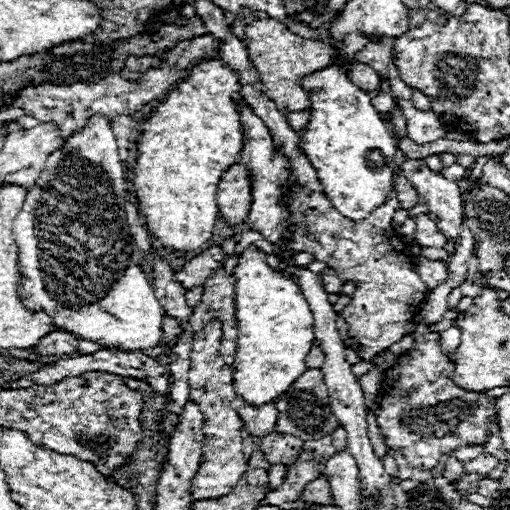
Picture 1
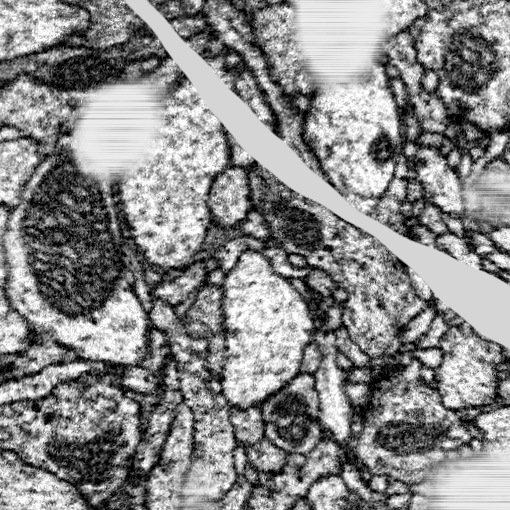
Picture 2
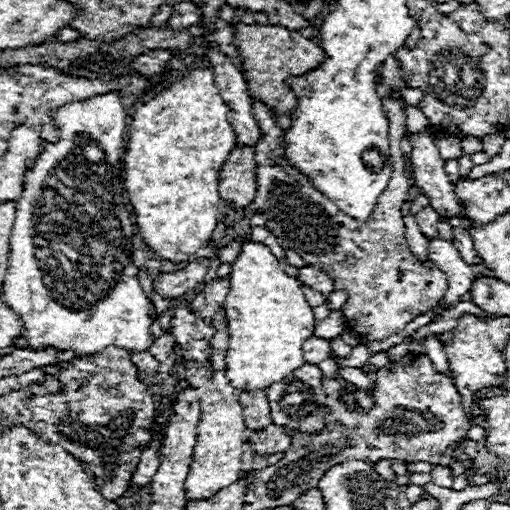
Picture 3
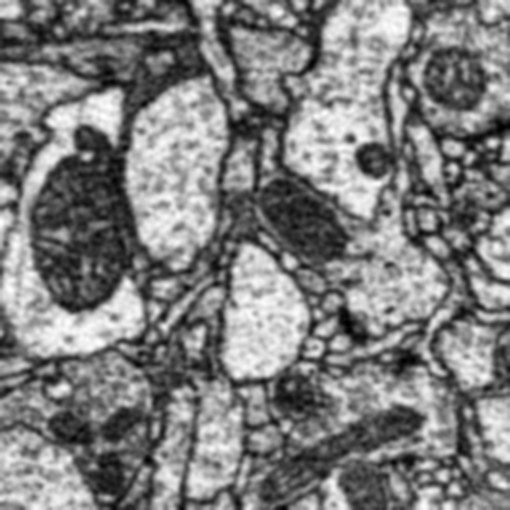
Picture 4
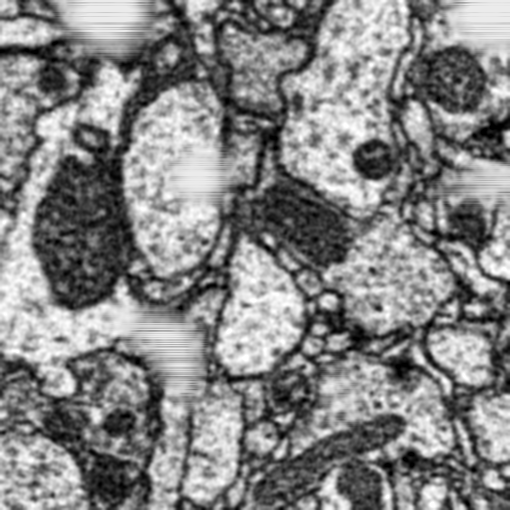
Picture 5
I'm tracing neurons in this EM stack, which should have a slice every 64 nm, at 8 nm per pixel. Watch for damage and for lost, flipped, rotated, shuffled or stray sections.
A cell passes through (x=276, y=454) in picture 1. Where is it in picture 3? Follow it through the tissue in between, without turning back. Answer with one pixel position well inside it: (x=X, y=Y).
(x=274, y=441)

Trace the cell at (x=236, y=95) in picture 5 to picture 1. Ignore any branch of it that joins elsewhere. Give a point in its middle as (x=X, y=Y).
(x=283, y=59)

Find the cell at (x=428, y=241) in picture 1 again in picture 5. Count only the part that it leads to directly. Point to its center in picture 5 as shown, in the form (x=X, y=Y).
(x=425, y=214)

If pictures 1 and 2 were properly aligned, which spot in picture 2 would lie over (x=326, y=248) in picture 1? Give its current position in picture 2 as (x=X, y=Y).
(x=324, y=250)

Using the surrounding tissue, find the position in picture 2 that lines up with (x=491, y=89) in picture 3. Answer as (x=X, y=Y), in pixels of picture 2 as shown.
(x=504, y=73)

